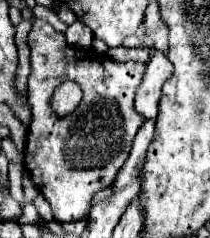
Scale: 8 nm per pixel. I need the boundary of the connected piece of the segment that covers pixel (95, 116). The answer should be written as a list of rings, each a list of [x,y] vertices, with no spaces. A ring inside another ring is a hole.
[[[34,18],[28,44],[32,48],[32,72],[28,78],[32,122],[24,148],[24,166],[36,188],[50,202],[54,220],[76,222],[88,214],[92,194],[106,188],[118,176],[132,140],[144,124],[144,118],[134,108],[134,96],[146,66],[142,62],[118,64],[92,48],[76,50],[66,44],[64,34],[38,18]],[[64,80],[80,84],[84,96],[72,114],[56,116],[48,102],[54,88]]]

